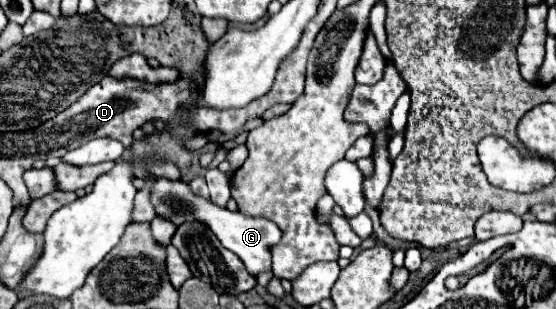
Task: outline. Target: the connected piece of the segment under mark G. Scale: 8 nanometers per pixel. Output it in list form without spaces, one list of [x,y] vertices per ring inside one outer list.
[[[166,177],[156,179],[150,189],[150,203],[154,205],[154,211],[158,217],[172,221],[176,227],[180,227],[186,221],[200,221],[202,225],[206,225],[226,249],[230,249],[232,253],[236,253],[242,259],[242,263],[246,265],[250,275],[258,275],[260,271],[268,271],[272,267],[270,251],[282,237],[282,231],[276,227],[276,223],[272,223],[264,217],[246,217],[240,211],[232,213],[226,207],[218,207],[210,199],[196,195],[190,189],[190,185],[184,183],[182,179],[178,179],[178,181],[170,181]]]

